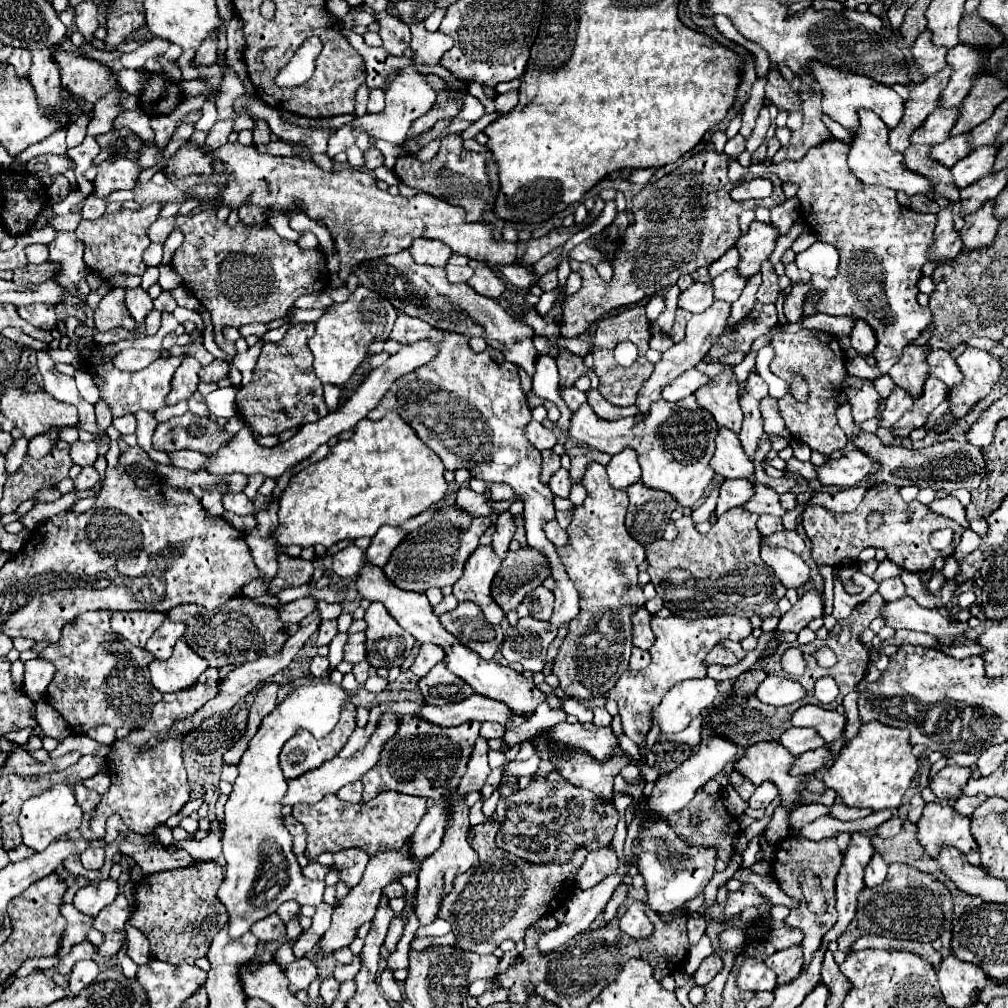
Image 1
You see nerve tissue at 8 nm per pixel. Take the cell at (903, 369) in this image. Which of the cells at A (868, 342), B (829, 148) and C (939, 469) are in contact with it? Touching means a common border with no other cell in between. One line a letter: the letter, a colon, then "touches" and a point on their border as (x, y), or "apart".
A: apart
B: touches (898, 357)
C: apart

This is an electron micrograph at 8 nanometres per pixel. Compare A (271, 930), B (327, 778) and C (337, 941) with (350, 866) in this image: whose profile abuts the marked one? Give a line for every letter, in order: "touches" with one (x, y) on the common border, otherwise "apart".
A: apart
B: apart
C: touches (362, 873)

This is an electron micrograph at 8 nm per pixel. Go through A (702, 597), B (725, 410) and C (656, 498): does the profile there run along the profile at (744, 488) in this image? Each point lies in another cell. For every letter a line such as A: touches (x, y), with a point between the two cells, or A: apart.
A: touches (730, 509)
B: apart
C: apart

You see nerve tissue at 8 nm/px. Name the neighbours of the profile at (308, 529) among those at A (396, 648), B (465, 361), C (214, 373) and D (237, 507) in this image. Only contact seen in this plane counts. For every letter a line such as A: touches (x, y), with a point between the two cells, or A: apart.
A: apart
B: touches (413, 431)
C: apart
D: apart

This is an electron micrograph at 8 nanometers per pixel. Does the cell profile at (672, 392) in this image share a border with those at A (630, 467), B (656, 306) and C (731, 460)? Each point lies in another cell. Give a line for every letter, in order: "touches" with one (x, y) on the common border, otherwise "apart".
A: apart
B: apart
C: apart

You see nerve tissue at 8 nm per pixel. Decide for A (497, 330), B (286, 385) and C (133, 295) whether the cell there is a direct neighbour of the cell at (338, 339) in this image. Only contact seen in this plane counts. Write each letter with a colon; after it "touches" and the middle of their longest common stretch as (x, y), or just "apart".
A: touches (381, 295)
B: touches (312, 356)
C: apart

